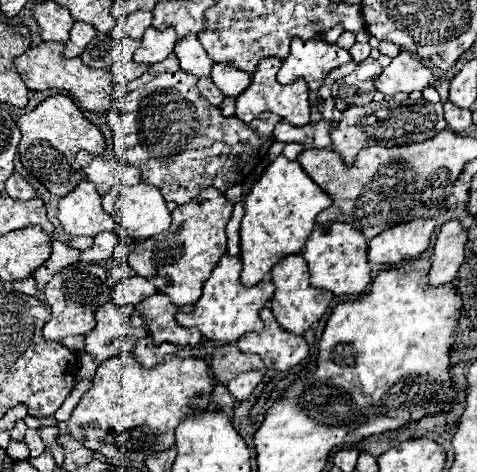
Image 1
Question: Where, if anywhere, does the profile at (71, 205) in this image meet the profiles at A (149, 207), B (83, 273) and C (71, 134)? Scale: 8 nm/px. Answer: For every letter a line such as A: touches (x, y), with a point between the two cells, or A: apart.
A: touches (107, 212)
B: apart
C: touches (73, 190)

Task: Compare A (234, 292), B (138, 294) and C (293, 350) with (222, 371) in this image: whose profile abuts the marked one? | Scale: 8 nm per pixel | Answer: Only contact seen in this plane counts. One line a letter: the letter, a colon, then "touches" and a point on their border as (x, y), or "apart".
A: touches (226, 343)
B: apart
C: touches (252, 353)

